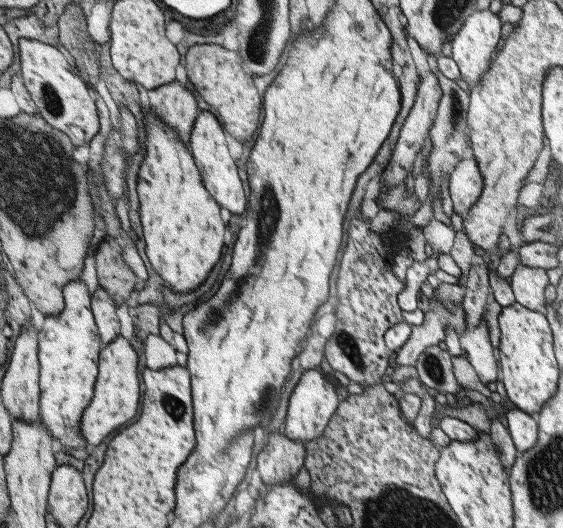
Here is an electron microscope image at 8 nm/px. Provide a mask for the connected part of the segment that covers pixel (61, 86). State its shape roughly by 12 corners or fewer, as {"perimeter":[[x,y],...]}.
{"perimeter":[[23,39],[39,114],[89,145],[100,133],[90,85],[54,45]]}

